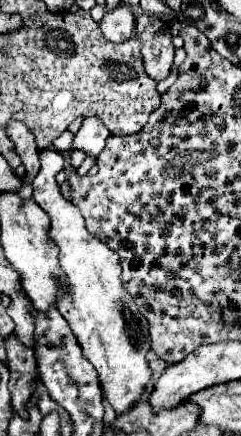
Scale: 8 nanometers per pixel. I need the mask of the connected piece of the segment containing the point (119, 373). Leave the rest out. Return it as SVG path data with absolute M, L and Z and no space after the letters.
M53 148L39 150L41 168L33 178L33 200L49 214L49 236L59 248L61 270L65 282L69 284L69 296L61 300L59 308L63 318L69 322L73 334L77 336L83 356L99 372L103 396L109 400L117 414L127 412L137 404L151 376L151 368L145 354L151 348L147 320L141 316L133 298L121 286L121 264L119 256L99 242L85 228L85 220L79 210L63 198L55 176L63 170L63 156Z

